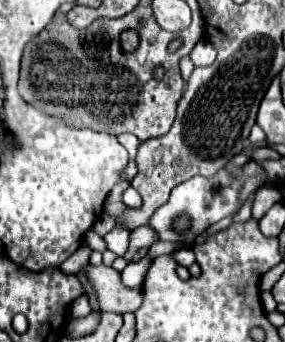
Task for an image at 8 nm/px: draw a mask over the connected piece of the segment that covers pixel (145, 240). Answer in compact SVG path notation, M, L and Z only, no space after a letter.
M140 226L134 232L130 232L130 246L128 246L126 254L124 254L124 260L130 264L134 260L134 256L136 256L138 250L150 248L150 240L152 240L152 232L146 226Z

